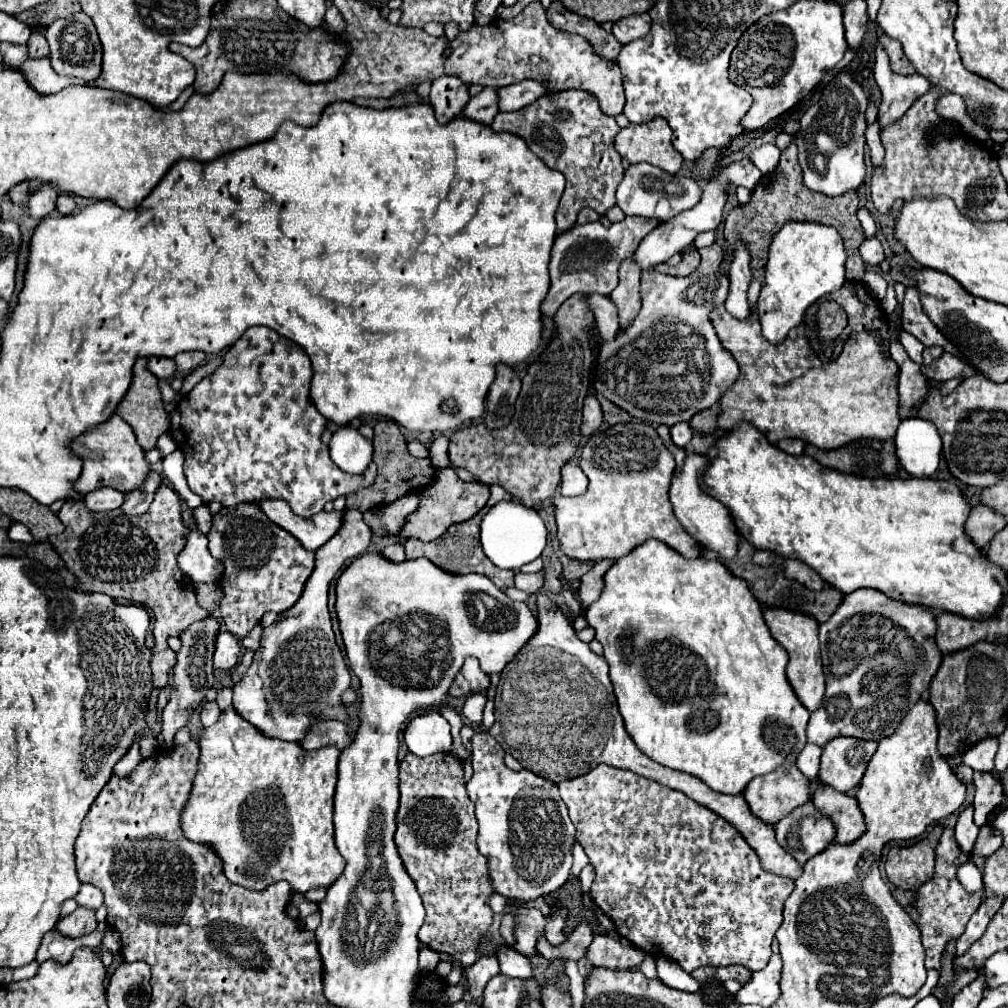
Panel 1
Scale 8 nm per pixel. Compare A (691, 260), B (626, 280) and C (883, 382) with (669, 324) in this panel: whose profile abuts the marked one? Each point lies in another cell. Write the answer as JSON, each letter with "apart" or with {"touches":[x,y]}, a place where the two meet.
{"A":{"touches":[681,275]},"B":{"touches":[641,302]},"C":{"touches":[723,348]}}

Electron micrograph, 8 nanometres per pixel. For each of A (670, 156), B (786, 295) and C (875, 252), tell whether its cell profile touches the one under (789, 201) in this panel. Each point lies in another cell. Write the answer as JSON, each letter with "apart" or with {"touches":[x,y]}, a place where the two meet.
{"A":"apart","B":{"touches":[814,223]},"C":{"touches":[861,255]}}

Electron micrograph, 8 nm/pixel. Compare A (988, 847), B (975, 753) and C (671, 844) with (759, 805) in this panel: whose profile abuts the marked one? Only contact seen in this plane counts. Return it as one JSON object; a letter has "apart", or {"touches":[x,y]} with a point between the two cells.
{"A":"apart","B":"apart","C":"apart"}

